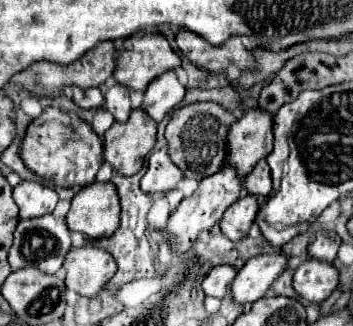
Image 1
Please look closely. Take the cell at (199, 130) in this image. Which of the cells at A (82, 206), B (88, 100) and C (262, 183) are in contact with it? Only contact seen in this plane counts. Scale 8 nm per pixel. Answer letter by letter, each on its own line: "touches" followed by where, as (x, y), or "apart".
A: apart
B: apart
C: apart

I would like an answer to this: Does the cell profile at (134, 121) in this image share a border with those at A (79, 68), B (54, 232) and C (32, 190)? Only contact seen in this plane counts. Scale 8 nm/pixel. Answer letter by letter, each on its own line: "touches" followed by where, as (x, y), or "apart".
A: apart
B: apart
C: apart

